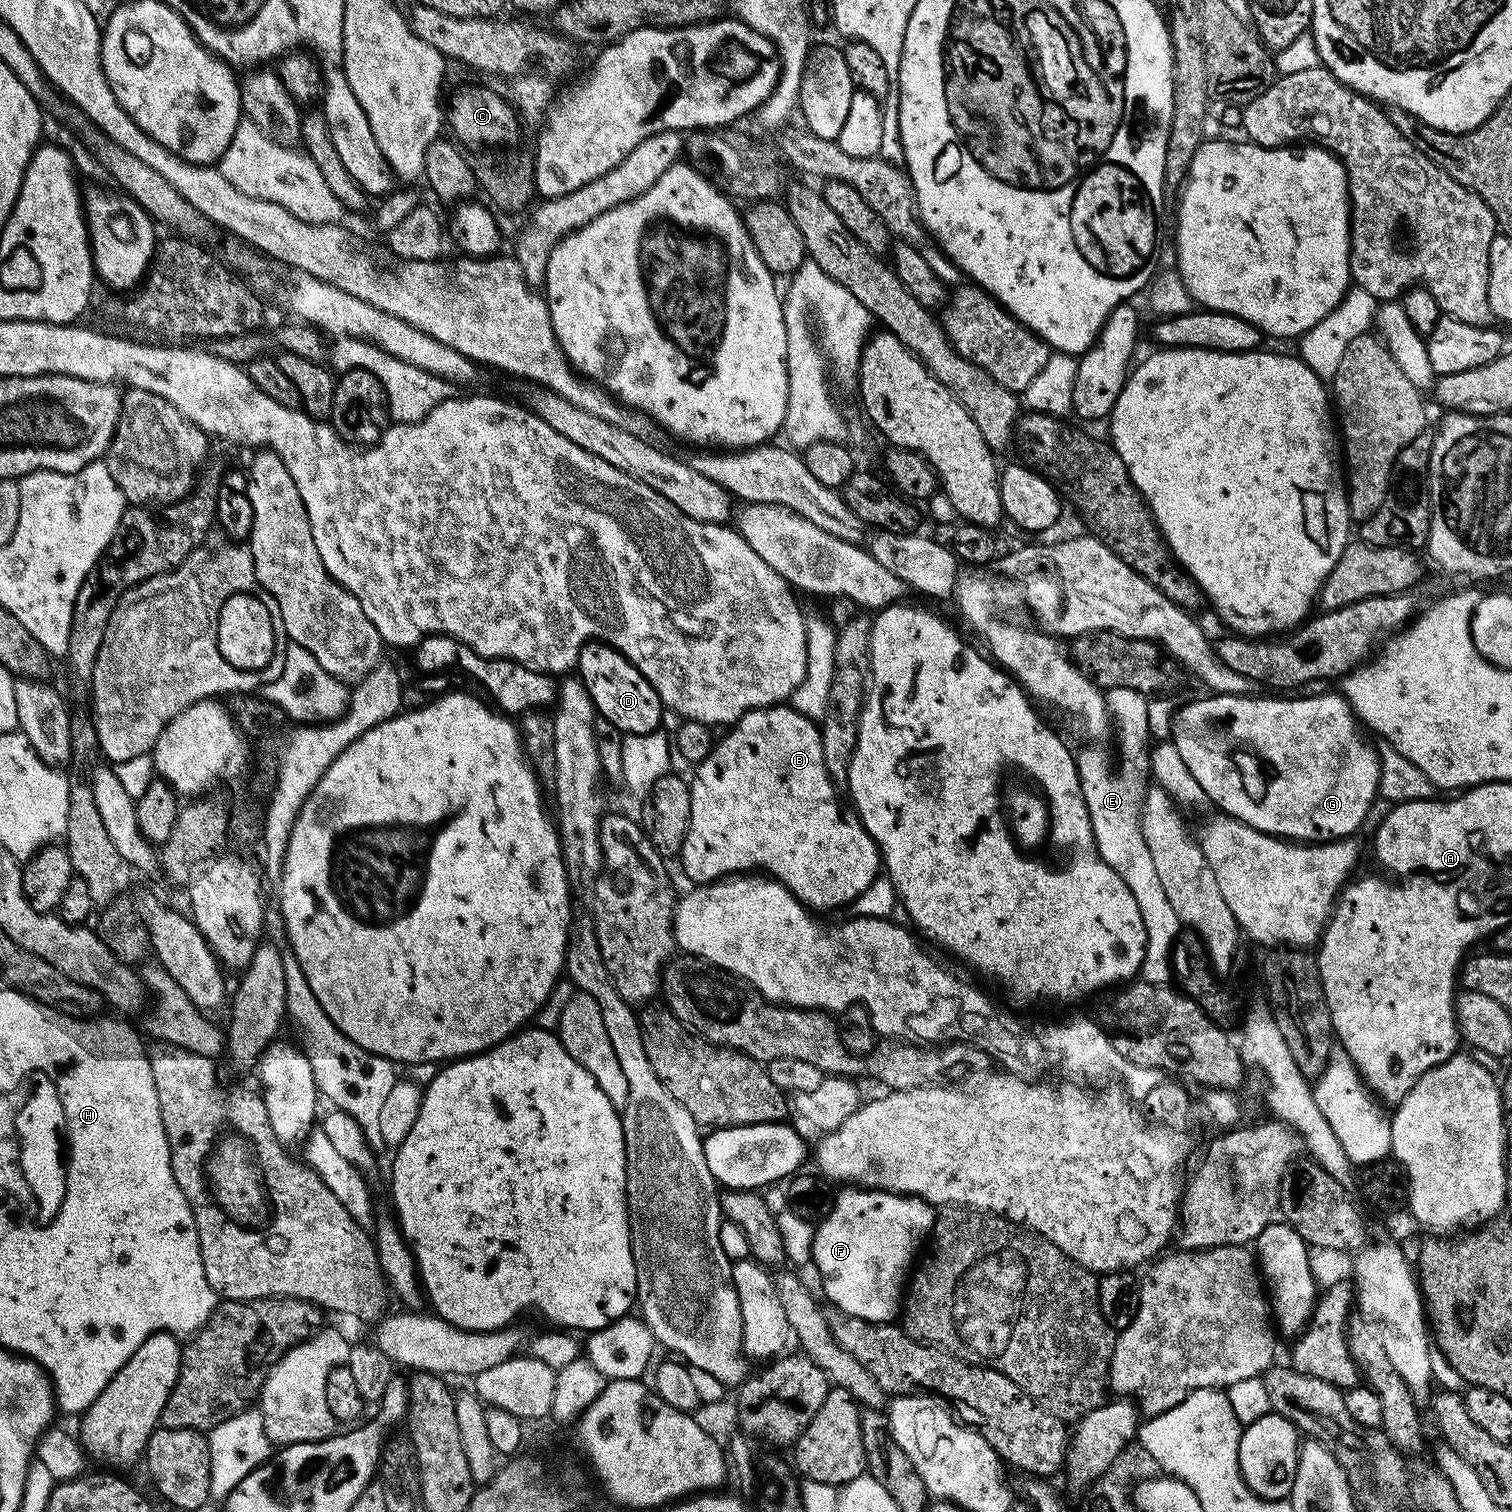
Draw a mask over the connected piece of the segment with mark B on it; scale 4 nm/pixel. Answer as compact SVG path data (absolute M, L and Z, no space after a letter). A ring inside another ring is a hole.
M773 706L770 708L755 708L750 710L745 716L737 720L735 724L731 725L727 729L728 732L724 737L717 739L713 743L710 754L706 754L706 758L700 764L695 765L694 772L696 772L696 777L691 777L690 783L692 786L692 801L690 802L690 826L686 830L686 842L682 846L680 855L678 857L679 863L684 863L684 872L689 876L693 881L693 885L699 886L702 884L711 884L721 878L731 877L733 874L748 874L753 870L759 870L761 873L767 874L771 879L776 880L780 884L784 884L798 897L801 904L809 910L817 910L816 908L840 908L843 906L851 905L851 902L854 898L858 898L858 894L862 894L862 890L866 890L866 886L870 886L870 882L874 882L876 876L881 875L882 872L882 857L880 855L880 848L874 842L874 838L869 834L868 831L864 828L864 823L860 820L860 817L856 815L855 811L851 807L844 808L844 804L840 801L840 796L838 793L837 785L832 783L830 774L826 770L826 762L822 758L822 738L820 737L820 730L817 724L817 721L806 718L802 714L798 714L798 710L791 706Z

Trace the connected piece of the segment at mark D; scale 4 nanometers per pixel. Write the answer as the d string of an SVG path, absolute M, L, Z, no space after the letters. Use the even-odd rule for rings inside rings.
M589 642L580 647L580 657L576 663L580 681L586 686L586 690L592 699L601 721L609 720L620 734L637 736L638 734L650 734L661 727L664 719L665 707L660 703L660 695L650 686L650 682L629 660L622 655L617 648L599 642Z

